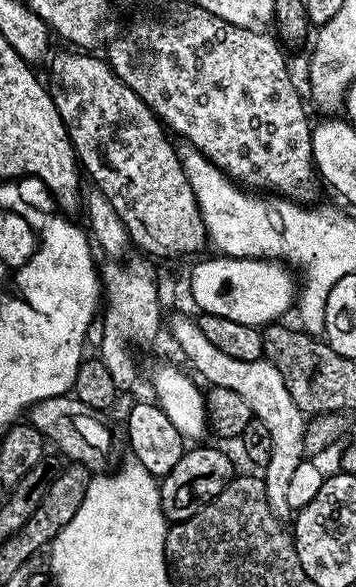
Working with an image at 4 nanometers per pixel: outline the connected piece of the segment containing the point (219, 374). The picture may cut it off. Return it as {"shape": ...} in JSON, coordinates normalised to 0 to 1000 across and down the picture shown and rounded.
{"shape":[[[525,538],[483,542],[480,572],[492,578],[494,589],[514,598],[517,610],[584,647],[593,661],[629,661],[677,671],[677,678],[699,685],[708,710],[733,717],[744,733],[756,733],[761,779],[733,804],[744,821],[744,842],[772,881],[798,889],[815,888],[823,869],[801,847],[823,801],[834,801],[857,777],[851,743],[862,736],[862,716],[834,685],[823,685],[812,658],[801,658],[801,644],[789,644],[789,637],[778,637],[778,624],[767,624],[750,613],[677,617],[677,610],[643,610],[643,603],[610,596],[610,589],[598,589],[598,583],[587,583],[587,576],[565,569],[556,550]]]}

